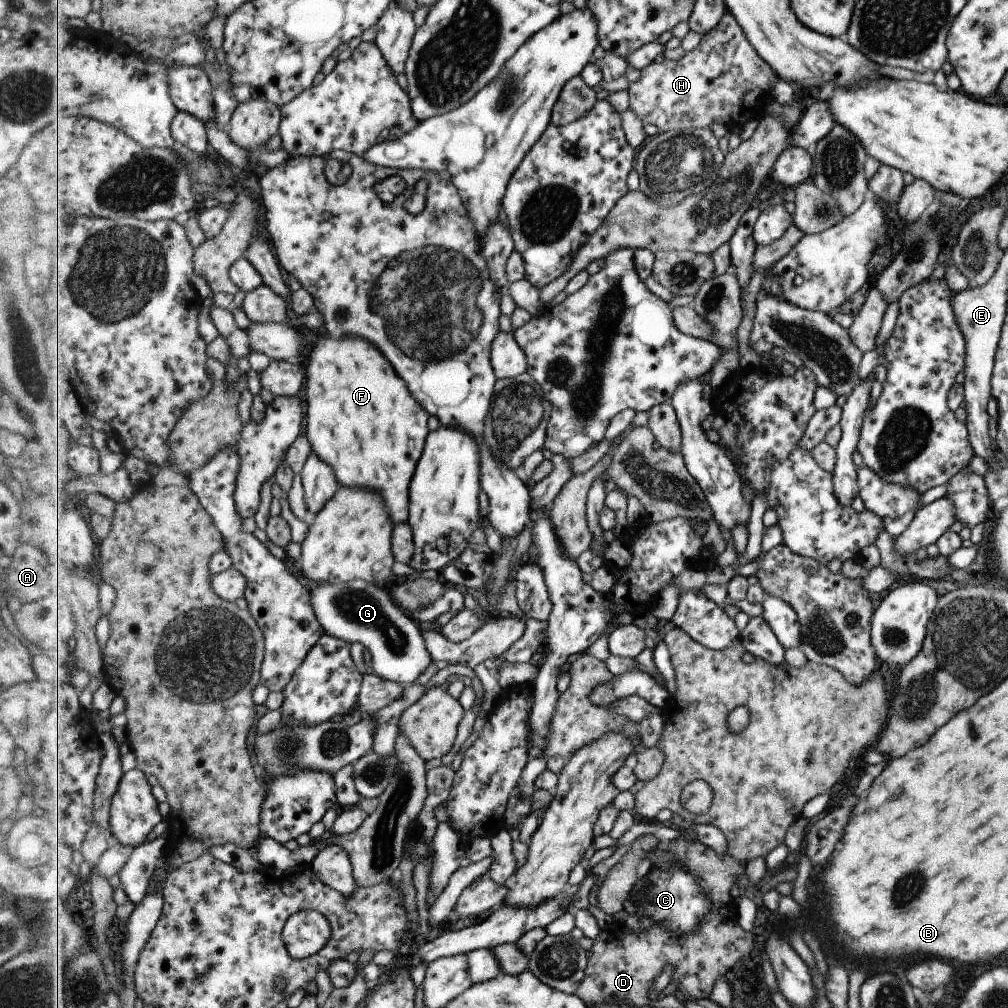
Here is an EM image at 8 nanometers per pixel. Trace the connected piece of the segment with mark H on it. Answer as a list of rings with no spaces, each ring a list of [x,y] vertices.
[[[729,12],[721,23],[707,35],[701,44],[677,62],[665,60],[661,64],[653,62],[641,70],[636,82],[630,84],[630,110],[645,124],[653,124],[660,133],[668,131],[688,131],[711,126],[716,120],[723,122],[729,130],[743,127],[749,120],[761,121],[775,106],[772,88],[778,80],[775,70],[757,53],[741,29],[735,16]]]

